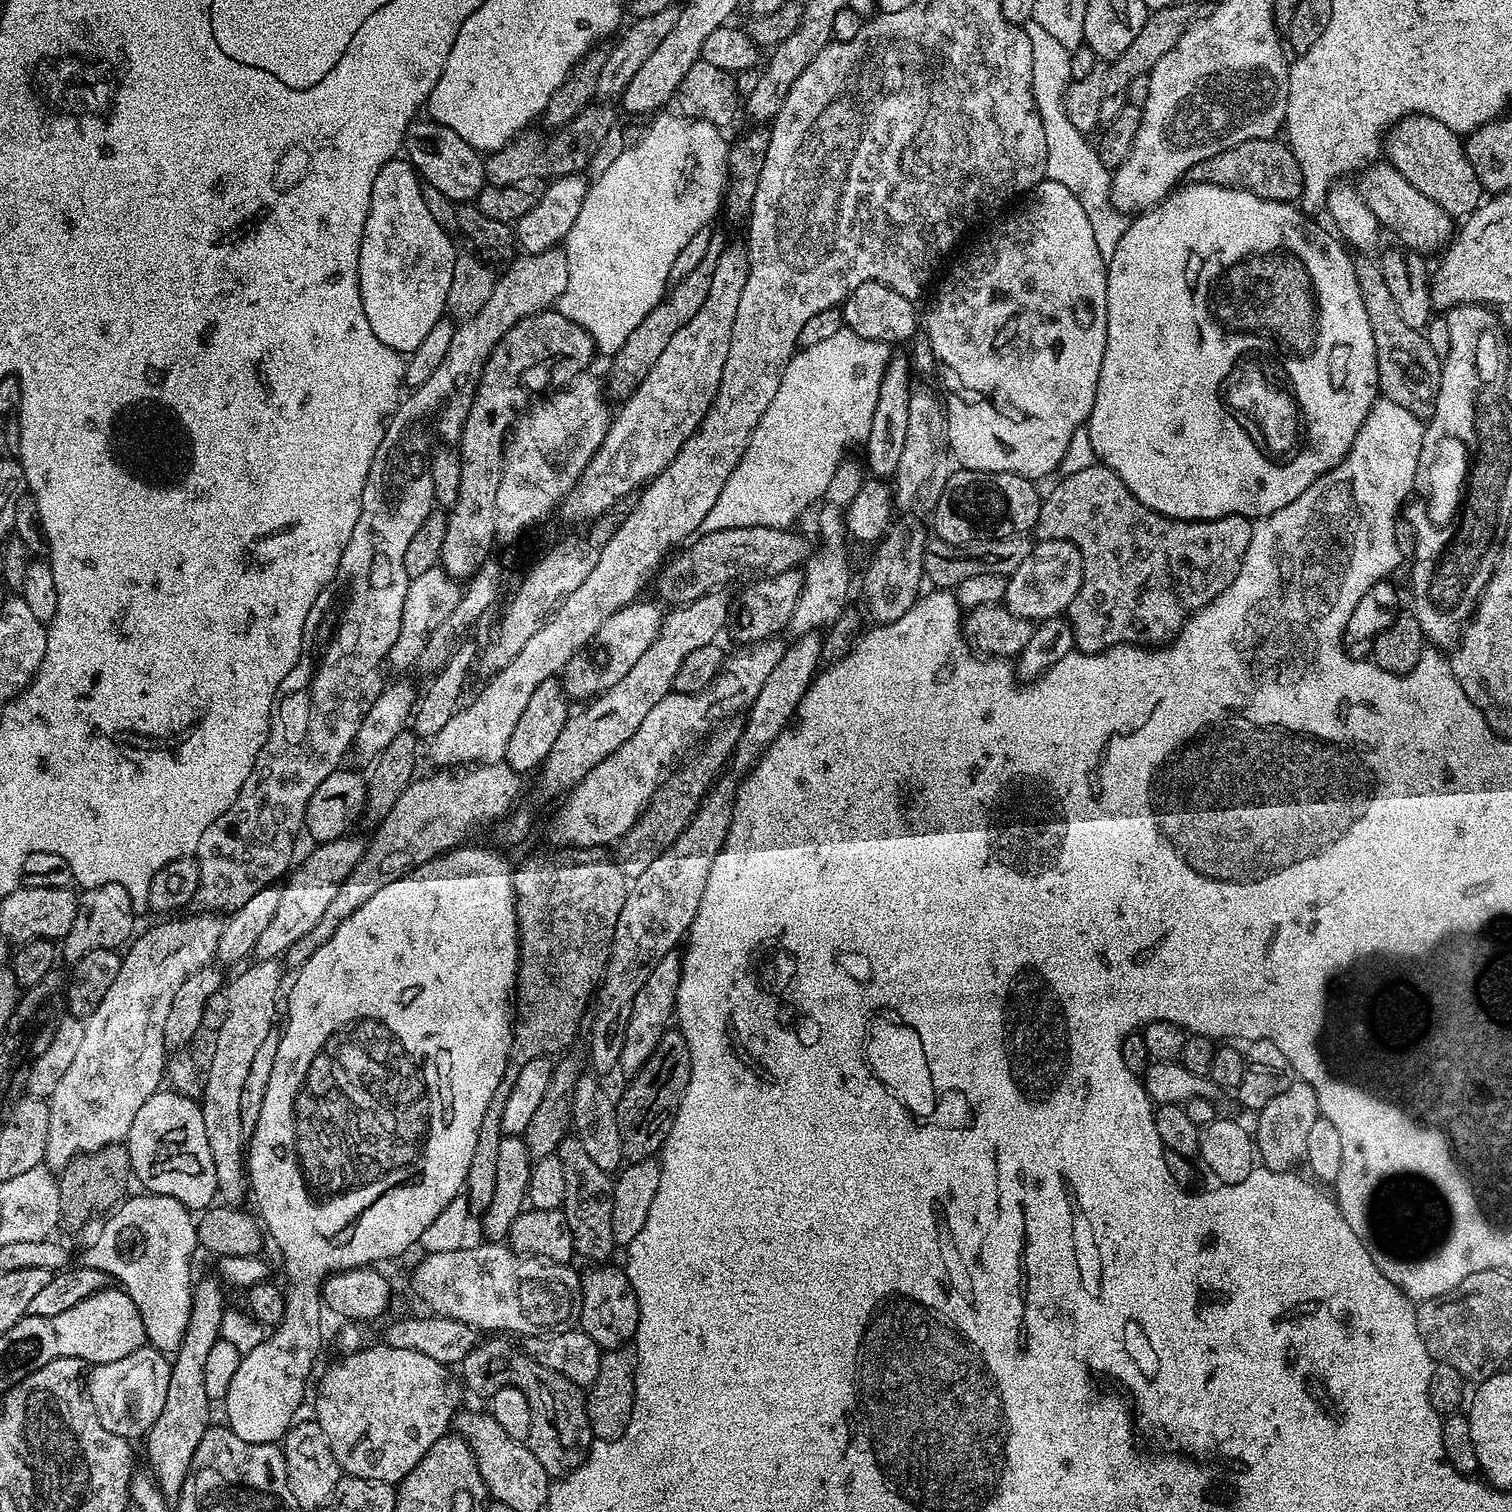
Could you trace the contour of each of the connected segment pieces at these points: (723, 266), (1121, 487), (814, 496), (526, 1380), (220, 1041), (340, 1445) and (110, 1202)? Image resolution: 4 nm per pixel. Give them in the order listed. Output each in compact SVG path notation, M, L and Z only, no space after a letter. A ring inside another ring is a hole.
M724 246L715 260L713 279L710 282L709 293L701 309L690 318L690 321L670 338L669 345L662 350L661 357L647 372L635 391L623 401L618 414L609 421L606 436L604 436L595 454L591 456L578 482L560 501L558 516L572 522L593 521L605 515L618 498L635 493L648 483L658 473L664 472L666 466L673 461L687 438L699 428L702 418L707 414L710 405L716 398L717 388L721 384L722 367L729 356L730 336L733 334L734 320L738 314L739 299L742 298L743 287L746 284L746 274L749 273L748 252L743 246Z
M1099 462L1086 466L1086 470L1069 472L1060 479L1064 480L1058 481L1049 490L1048 496L1046 492L1046 495L1041 499L1034 536L1037 541L1048 539L1071 540L1081 552L1082 584L1078 587L1077 596L1070 602L1066 611L1066 619L1072 626L1072 638L1079 651L1104 652L1107 648L1113 648L1116 644L1163 646L1175 637L1192 613L1207 606L1214 598L1218 598L1218 594L1222 594L1222 590L1226 590L1226 586L1230 586L1230 582L1234 582L1234 578L1238 578L1238 570L1242 570L1242 562L1246 558L1246 546L1250 546L1253 521L1249 517L1223 516L1217 520L1175 520L1169 516L1163 516L1146 506L1142 506L1142 502L1138 502L1138 498L1134 498L1134 494L1130 494L1128 487L1120 481L1118 474L1114 474L1114 470L1105 468Z
M847 330L830 334L830 338L822 338L822 342L814 342L809 348L800 348L786 366L778 394L774 394L770 406L752 431L740 461L730 478L726 478L722 494L718 494L710 514L706 514L703 531L738 526L788 528L791 520L798 519L812 503L815 505L830 485L830 478L845 455L844 448L859 445L867 438L878 401L879 382L889 359L889 345L867 340Z
M494 1334L489 1335L486 1339L489 1340L481 1339L474 1345L470 1350L470 1354L466 1354L464 1359L462 1365L464 1376L462 1375L462 1380L467 1391L469 1388L470 1391L484 1396L483 1398L491 1398L499 1388L511 1386L522 1390L530 1402L530 1414L532 1415L530 1434L526 1441L528 1449L534 1454L534 1458L538 1458L538 1462L542 1462L542 1470L546 1470L549 1477L563 1478L567 1476L569 1472L576 1469L588 1457L588 1450L594 1443L592 1427L588 1421L586 1400L581 1389L574 1382L570 1382L570 1378L542 1366L535 1358L528 1356L517 1345L515 1348L514 1345L507 1344L504 1341L507 1339Z
M275 960L255 961L252 966L240 973L233 981L229 981L225 992L229 1005L226 1019L214 1033L214 1046L208 1064L208 1077L204 1080L204 1100L199 1101L202 1119L206 1132L212 1128L218 1130L220 1136L232 1136L234 1128L238 1136L242 1134L242 1085L246 1083L246 1074L250 1070L250 1062L256 1051L262 1046L263 1039L273 1033L276 1016L276 1002L282 982L281 964ZM228 1128L228 1132L224 1132Z
M377 1342L373 1348L365 1346L359 1352L349 1352L339 1358L341 1360L334 1361L325 1370L324 1377L321 1378L320 1385L316 1388L316 1413L314 1413L314 1419L317 1424L322 1426L326 1438L330 1442L330 1450L334 1450L334 1458L338 1462L341 1473L366 1478L374 1482L386 1482L395 1486L399 1484L402 1478L406 1478L406 1474L410 1474L410 1470L414 1470L414 1466L418 1466L418 1462L422 1462L422 1458L428 1453L430 1446L434 1446L434 1442L438 1442L438 1438L442 1438L449 1431L450 1425L455 1421L457 1411L461 1407L461 1381L457 1377L456 1381L454 1377L448 1376L449 1369L443 1364L434 1362L434 1358L426 1358L426 1354L418 1354L414 1350L391 1348L391 1346L383 1342Z
M123 1143L106 1145L105 1148L73 1157L58 1176L63 1223L80 1228L99 1212L111 1213L125 1199L128 1180L132 1179L131 1158Z

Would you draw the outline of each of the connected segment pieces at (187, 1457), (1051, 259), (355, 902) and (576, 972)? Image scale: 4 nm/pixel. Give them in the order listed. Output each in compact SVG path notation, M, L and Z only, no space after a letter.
M215 1275L205 1280L197 1279L192 1289L192 1309L186 1334L172 1360L170 1390L166 1390L166 1403L162 1406L162 1414L158 1414L158 1422L146 1434L148 1440L148 1464L150 1475L157 1487L168 1498L179 1497L184 1484L194 1467L192 1459L202 1442L204 1433L210 1427L208 1408L210 1402L206 1398L206 1358L214 1342L221 1339L220 1327L226 1309L224 1303L225 1285Z
M1043 179L1039 184L1033 186L1031 192L1023 197L1021 206L1017 212L1012 212L1005 218L1001 224L996 224L980 241L977 242L976 248L972 248L969 252L964 252L952 265L948 268L948 273L940 280L937 286L937 296L933 298L932 305L928 308L928 313L923 313L922 328L928 332L930 338L930 346L933 348L933 356L936 359L936 367L938 376L944 379L944 384L953 392L956 397L946 404L946 444L950 449L951 455L954 457L961 469L970 472L1013 472L1019 476L1029 478L1037 478L1036 476L1048 476L1053 471L1059 469L1060 463L1064 460L1064 455L1072 438L1074 430L1085 427L1088 416L1092 412L1094 406L1094 398L1098 390L1098 374L1102 366L1102 358L1106 354L1106 338L1108 337L1108 323L1106 322L1106 282L1108 281L1108 269L1106 267L1106 258L1098 254L1098 246L1094 243L1093 231L1090 230L1090 218L1086 218L1086 210L1082 210L1082 202L1078 202L1078 198L1074 198L1074 194L1070 194L1070 190L1066 190L1066 186L1062 186L1062 182L1054 182L1050 179Z
M480 762L475 766L461 767L459 771L436 770L433 776L422 776L413 779L410 787L402 790L398 802L394 802L394 806L390 806L390 814L386 814L386 818L381 824L375 825L373 832L376 833L373 834L372 841L370 839L367 841L364 857L342 882L342 886L338 888L338 894L334 894L334 899L330 901L330 906L326 906L326 914L322 914L318 926L314 926L314 930L310 930L310 934L298 938L298 942L294 942L294 946L288 948L286 961L288 960L292 970L299 969L301 964L305 964L310 958L310 954L314 954L314 950L318 950L318 946L322 946L322 942L331 938L334 930L338 930L338 926L342 922L346 922L346 918L350 918L350 914L357 912L362 905L368 904L370 898L374 898L378 894L378 890L392 887L394 881L403 880L406 873L416 871L418 866L434 859L441 852L457 847L463 841L460 839L475 824L488 824L491 820L499 822L505 819L517 807L516 799L520 796L520 780L522 780L521 773L515 772L507 762L494 764Z
M556 846L551 849L553 852L540 852L537 856L532 856L528 861L525 862L521 868L517 867L512 874L512 883L516 885L516 911L514 913L514 932L515 935L520 938L520 965L514 969L514 981L516 984L516 990L514 993L514 1023L512 1025L512 1049L510 1054L506 1058L506 1068L510 1068L510 1058L512 1060L518 1060L518 1068L523 1068L526 1066L527 1062L534 1062L534 1058L542 1058L543 1056L551 1057L552 1052L555 1054L563 1053L576 1040L576 1035L580 1032L580 1019L584 1016L584 1011L589 1011L590 1001L593 999L594 993L599 989L601 980L604 979L604 971L608 969L608 956L612 952L612 939L614 938L614 926L618 926L618 914L622 914L622 906L626 906L626 898L628 897L628 890L630 887L629 877L625 876L624 871L620 869L619 864L616 863L613 853L609 851L607 847L600 848L566 848L563 846Z

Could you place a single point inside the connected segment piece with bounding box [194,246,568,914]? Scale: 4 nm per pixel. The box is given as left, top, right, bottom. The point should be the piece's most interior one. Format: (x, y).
(250, 847)

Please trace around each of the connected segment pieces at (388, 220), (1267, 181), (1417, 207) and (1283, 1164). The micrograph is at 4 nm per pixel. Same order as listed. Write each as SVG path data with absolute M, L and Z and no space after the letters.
M404 158L387 160L376 172L360 257L354 265L355 279L360 281L362 310L366 310L366 322L370 322L374 338L401 354L409 354L421 345L422 338L445 315L446 294L458 255L458 248L452 245L453 237L429 221L421 183L415 168Z
M1279 139L1247 140L1238 142L1238 146L1230 146L1230 150L1222 150L1214 154L1214 158L1206 158L1194 166L1190 166L1186 180L1189 184L1213 184L1223 188L1246 190L1263 200L1283 200L1296 202L1304 191L1302 174L1294 154L1287 143Z
M1373 162L1367 165L1359 175L1361 176L1358 187L1361 198L1374 214L1376 221L1387 231L1389 228L1401 240L1399 243L1405 249L1428 254L1428 252L1438 251L1440 247L1443 249L1453 239L1453 217L1449 216L1442 206L1426 198L1421 191L1414 190L1414 186L1410 186L1410 182L1406 182L1406 178L1402 178L1402 174L1398 174L1398 170L1391 164Z
M1293 1082L1286 1090L1282 1090L1282 1094L1266 1102L1257 1116L1260 1117L1256 1120L1256 1128L1254 1127L1254 1148L1259 1163L1275 1172L1282 1172L1305 1159L1306 1134L1310 1134L1310 1126L1321 1119L1322 1113L1312 1087L1303 1082Z

